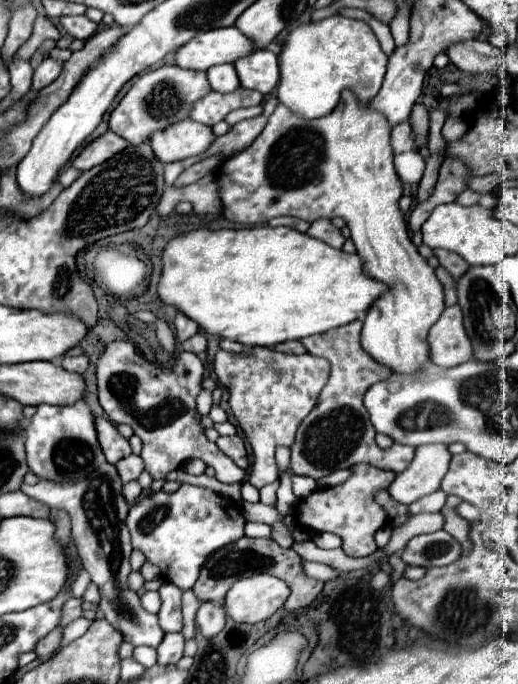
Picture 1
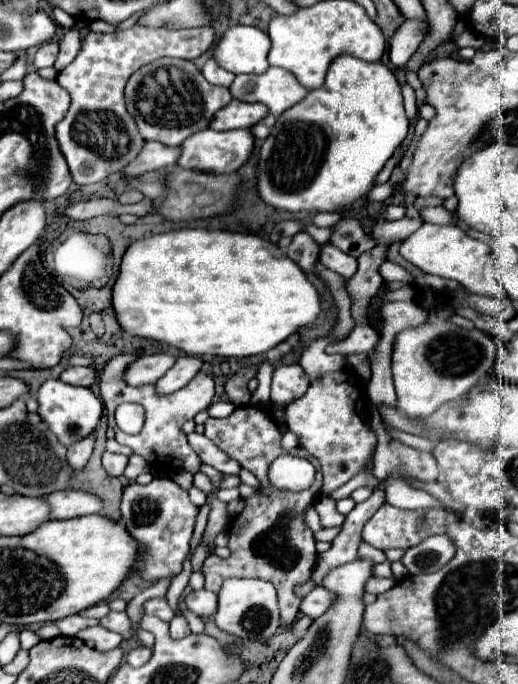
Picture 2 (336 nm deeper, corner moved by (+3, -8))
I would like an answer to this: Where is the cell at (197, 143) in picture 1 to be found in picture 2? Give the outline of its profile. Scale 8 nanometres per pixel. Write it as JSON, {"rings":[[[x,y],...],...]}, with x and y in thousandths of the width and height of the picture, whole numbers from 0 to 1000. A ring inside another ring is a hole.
{"rings":[[[394,189],[375,197],[367,197],[351,212],[347,212],[347,230],[340,235],[344,244],[351,247],[371,247],[371,250],[394,250],[394,253],[448,253],[459,244],[475,238],[490,215],[490,200],[479,189],[456,189],[456,192],[413,192],[413,189]]]}

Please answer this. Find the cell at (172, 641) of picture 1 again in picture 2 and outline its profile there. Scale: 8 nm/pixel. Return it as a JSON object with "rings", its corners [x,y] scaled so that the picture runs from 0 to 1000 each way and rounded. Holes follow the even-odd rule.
{"rings":[[[340,899],[332,908],[328,908],[328,931],[332,934],[351,934],[367,928],[367,917],[363,917],[363,908],[351,902],[351,899]]]}

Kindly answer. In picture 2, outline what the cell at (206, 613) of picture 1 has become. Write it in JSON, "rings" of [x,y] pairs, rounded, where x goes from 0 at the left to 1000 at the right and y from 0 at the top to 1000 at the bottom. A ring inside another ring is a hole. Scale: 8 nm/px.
{"rings":[[[386,861],[386,864],[367,864],[355,873],[355,882],[382,902],[409,902],[417,896],[417,890],[421,890],[421,879],[417,876],[421,876],[417,867]]]}

